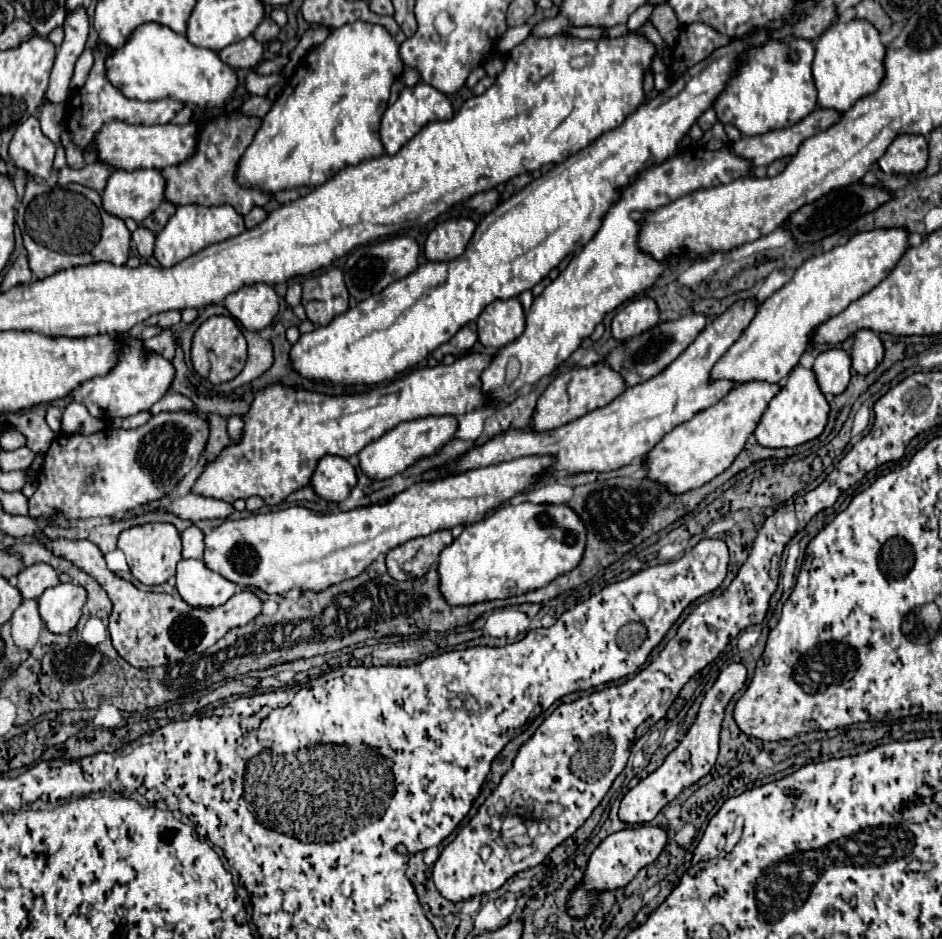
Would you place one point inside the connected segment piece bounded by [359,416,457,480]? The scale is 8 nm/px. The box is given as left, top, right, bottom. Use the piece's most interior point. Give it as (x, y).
(395, 450)

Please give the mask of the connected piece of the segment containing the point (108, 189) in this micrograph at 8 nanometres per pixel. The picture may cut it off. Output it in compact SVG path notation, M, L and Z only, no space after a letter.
M115 170L109 176L107 186L103 190L103 208L121 220L133 218L135 222L141 222L163 202L163 188L165 182L159 170L135 170L135 172Z

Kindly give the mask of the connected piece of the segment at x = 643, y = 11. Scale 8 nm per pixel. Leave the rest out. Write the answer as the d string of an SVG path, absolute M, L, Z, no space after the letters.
M645 4L645 6L641 6L631 18L629 18L629 22L627 22L627 28L631 30L631 32L635 32L635 30L641 30L643 26L645 26L645 22L649 20L649 16L651 16L651 12L653 12L653 8L649 6L649 4Z

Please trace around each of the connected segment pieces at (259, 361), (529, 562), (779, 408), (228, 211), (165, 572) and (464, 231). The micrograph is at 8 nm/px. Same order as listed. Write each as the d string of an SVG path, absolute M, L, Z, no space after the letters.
M245 332L245 338L249 344L249 358L243 372L229 382L229 388L237 388L245 382L251 382L263 376L273 366L273 344L261 338L259 332Z
M521 502L499 508L491 518L465 526L461 536L441 552L439 590L449 606L471 606L543 588L581 562L585 536L583 522L565 504Z
M797 366L789 378L787 384L779 390L779 394L769 402L765 414L761 416L761 422L755 430L755 438L761 446L765 448L789 448L789 446L799 446L805 444L813 438L817 438L829 416L829 402L825 400L823 392L817 386L813 370Z
M197 204L179 206L175 210L175 214L169 218L169 222L165 224L165 228L157 234L155 258L161 266L169 268L169 266L175 266L177 262L201 252L203 248L207 248L211 244L223 242L223 240L233 238L243 232L245 232L243 216L239 216L231 206L197 206Z
M145 524L123 530L119 536L119 550L127 556L131 574L141 584L163 584L175 576L175 568L181 560L181 538L173 524Z
M451 218L437 224L425 242L427 260L453 260L461 256L473 230L475 222L471 218Z

